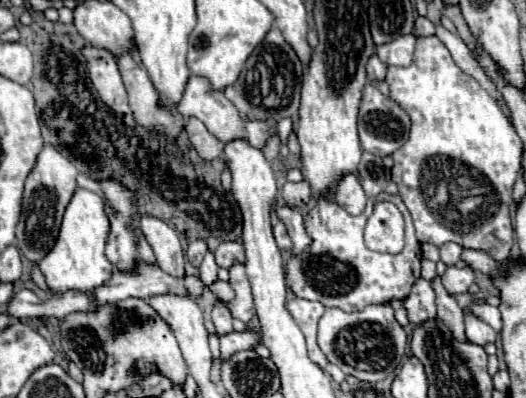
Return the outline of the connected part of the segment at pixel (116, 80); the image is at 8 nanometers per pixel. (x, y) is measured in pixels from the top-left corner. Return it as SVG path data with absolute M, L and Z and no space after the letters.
M86 46L84 56L88 60L88 72L94 88L98 90L102 102L110 106L116 114L130 114L126 88L116 64L116 58L100 48Z

